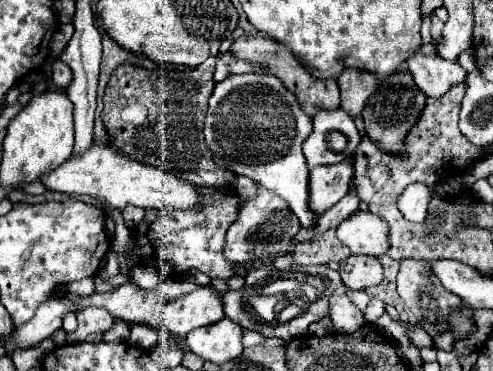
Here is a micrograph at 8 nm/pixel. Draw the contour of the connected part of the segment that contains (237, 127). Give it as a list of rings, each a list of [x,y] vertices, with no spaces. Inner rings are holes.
[[[241,73],[229,75],[215,83],[205,117],[205,141],[217,163],[235,175],[245,175],[265,189],[279,193],[289,209],[299,217],[303,227],[311,227],[317,215],[307,205],[309,171],[301,151],[303,141],[311,135],[311,119],[303,113],[295,95],[275,75]]]

